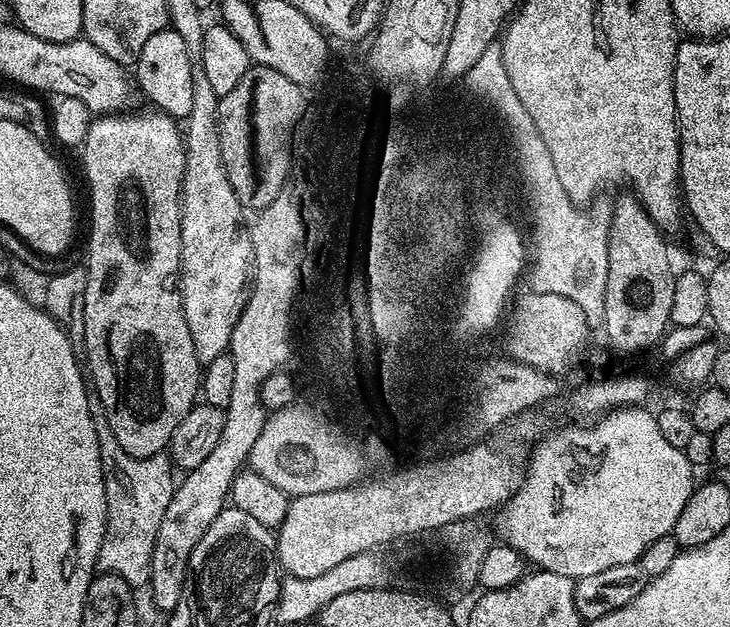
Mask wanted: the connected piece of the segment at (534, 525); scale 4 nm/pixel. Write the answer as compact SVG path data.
M644 406L617 408L599 417L593 423L596 424L593 428L560 428L557 432L550 433L537 446L533 460L526 464L526 479L521 483L520 489L513 492L511 500L499 509L500 517L495 517L494 524L498 529L499 539L508 544L515 552L520 553L529 565L534 564L532 566L537 569L579 578L590 574L602 574L602 570L610 570L612 566L637 563L646 550L646 546L650 546L650 542L658 542L663 536L669 535L689 498L692 497L694 466L686 458L683 448L670 446L670 442L666 442L666 438L662 438L662 430L658 430L655 415L651 411L648 413L646 409L647 407Z

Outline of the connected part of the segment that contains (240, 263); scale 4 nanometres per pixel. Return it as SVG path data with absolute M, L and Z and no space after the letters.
M203 74L193 75L194 100L190 102L190 114L183 121L184 138L184 179L180 181L180 301L190 326L190 338L194 338L194 350L201 365L207 366L214 358L228 352L228 339L248 301L252 283L252 246L240 237L240 212L242 205L234 194L222 166L222 154L218 150L218 130L216 129L216 101L218 97L206 82Z

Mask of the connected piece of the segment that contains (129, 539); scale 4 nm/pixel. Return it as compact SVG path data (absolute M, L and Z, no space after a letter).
M93 415L92 421L98 434L108 507L106 534L102 538L96 567L100 572L113 572L115 576L121 576L133 590L140 590L148 582L158 522L162 522L162 514L166 514L166 506L172 497L174 479L172 480L171 474L168 473L170 460L164 454L145 460L134 458L118 446L103 415Z

